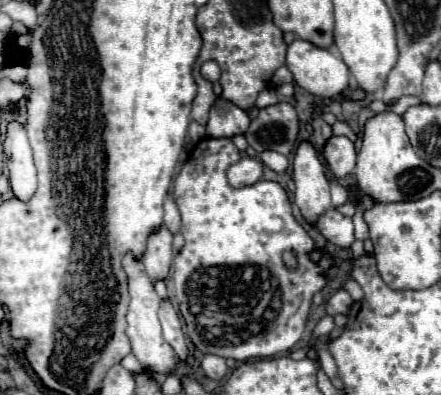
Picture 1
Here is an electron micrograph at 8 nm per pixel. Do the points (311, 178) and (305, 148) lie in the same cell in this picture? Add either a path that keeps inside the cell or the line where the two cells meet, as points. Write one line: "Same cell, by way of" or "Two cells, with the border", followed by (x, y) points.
Same cell, by way of (313, 171)

